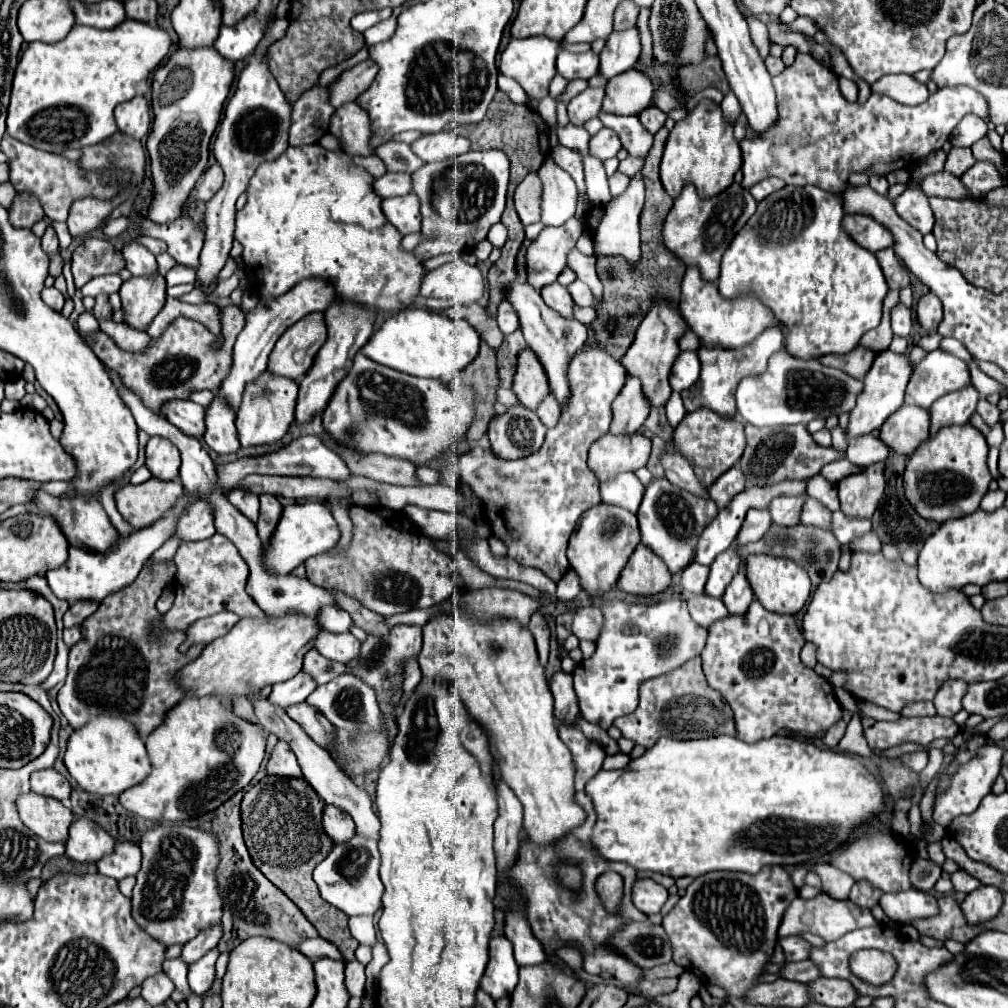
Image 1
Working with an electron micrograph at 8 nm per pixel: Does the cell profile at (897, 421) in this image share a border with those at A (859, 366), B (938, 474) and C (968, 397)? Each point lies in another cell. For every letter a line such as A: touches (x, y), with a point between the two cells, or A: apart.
A: apart
B: touches (919, 444)
C: touches (929, 422)

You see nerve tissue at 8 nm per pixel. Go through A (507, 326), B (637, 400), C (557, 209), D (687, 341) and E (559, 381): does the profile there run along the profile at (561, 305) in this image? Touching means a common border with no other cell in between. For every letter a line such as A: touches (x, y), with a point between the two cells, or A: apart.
A: apart
B: apart
C: apart
D: apart
E: touches (553, 309)

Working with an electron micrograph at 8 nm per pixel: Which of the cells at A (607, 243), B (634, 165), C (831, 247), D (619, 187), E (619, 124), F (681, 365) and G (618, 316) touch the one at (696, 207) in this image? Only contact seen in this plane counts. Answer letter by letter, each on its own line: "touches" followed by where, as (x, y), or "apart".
A: apart
B: apart
C: touches (733, 238)
D: apart
E: apart
F: apart
G: touches (664, 240)

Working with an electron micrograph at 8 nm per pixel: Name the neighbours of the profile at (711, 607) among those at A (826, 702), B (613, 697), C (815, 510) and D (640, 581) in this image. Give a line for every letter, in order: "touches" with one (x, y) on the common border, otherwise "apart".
A: touches (718, 619)
B: touches (692, 617)
C: apart
D: apart

